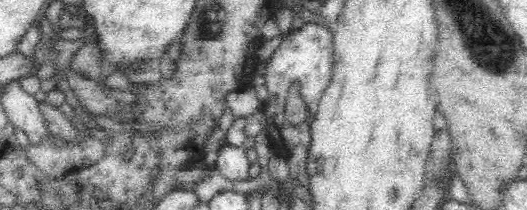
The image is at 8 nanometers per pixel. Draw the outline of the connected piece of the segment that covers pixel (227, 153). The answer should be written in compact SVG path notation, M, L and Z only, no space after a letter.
M227 145L219 150L216 165L220 175L227 180L249 181L251 161L243 145Z

